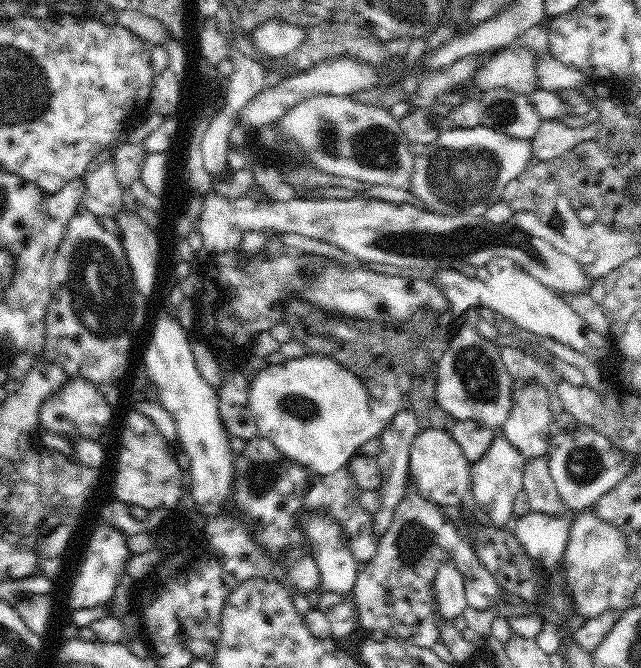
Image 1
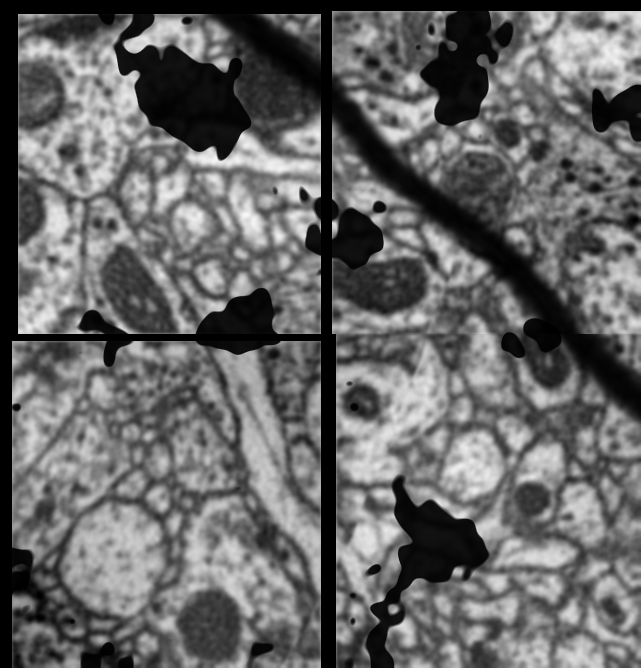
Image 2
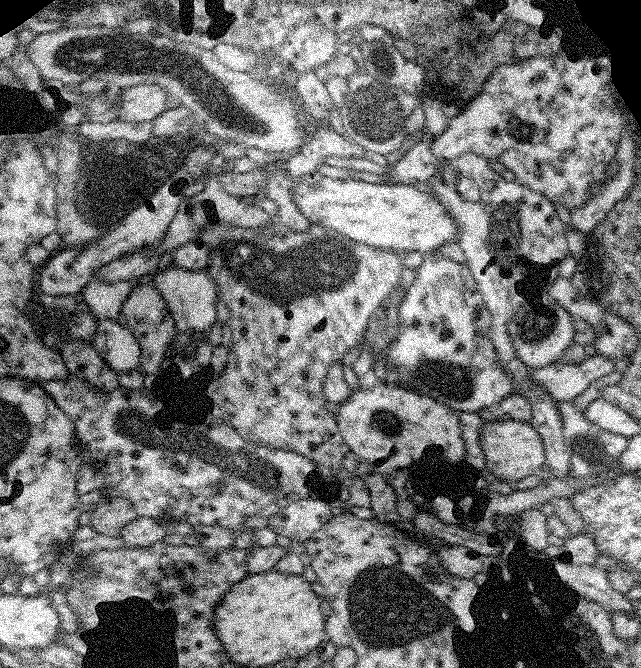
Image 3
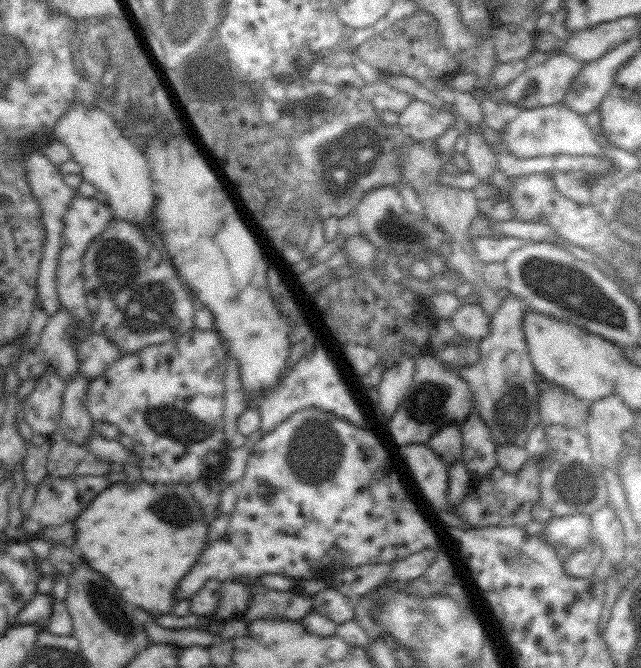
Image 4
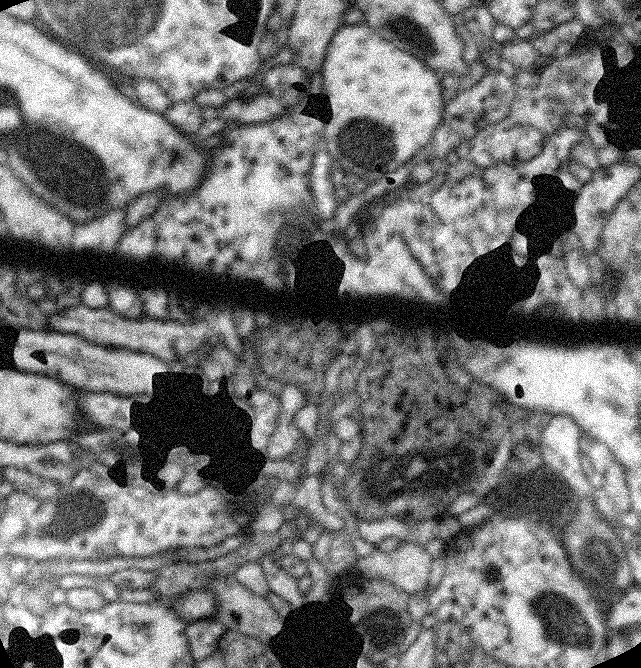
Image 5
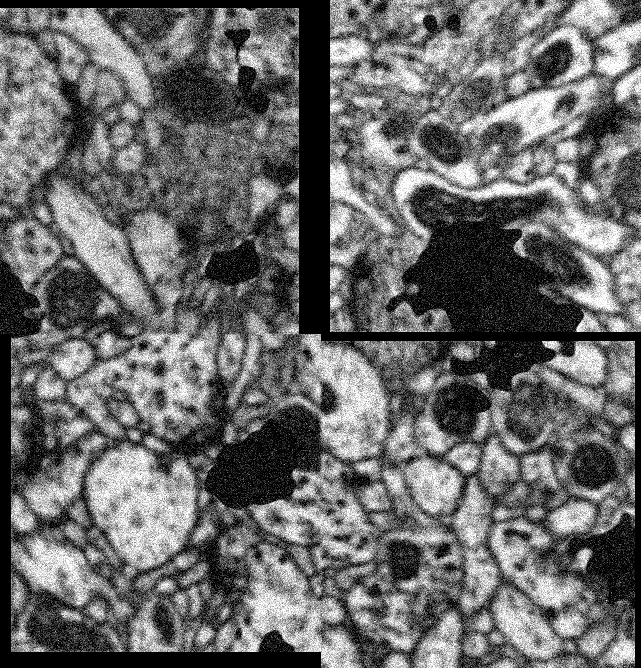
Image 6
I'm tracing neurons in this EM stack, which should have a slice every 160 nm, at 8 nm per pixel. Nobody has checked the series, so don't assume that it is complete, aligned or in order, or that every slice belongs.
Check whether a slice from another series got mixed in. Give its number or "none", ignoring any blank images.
none

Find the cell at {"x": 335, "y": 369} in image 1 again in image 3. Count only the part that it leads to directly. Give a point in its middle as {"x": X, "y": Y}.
{"x": 405, "y": 437}

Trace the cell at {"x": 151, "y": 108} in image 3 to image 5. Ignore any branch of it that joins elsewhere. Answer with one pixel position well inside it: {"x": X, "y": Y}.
{"x": 415, "y": 664}

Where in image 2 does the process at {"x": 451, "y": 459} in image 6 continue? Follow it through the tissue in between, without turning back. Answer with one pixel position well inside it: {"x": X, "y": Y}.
{"x": 518, "y": 435}

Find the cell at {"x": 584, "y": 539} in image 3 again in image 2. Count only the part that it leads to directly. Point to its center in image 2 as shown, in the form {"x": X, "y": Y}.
{"x": 507, "y": 608}

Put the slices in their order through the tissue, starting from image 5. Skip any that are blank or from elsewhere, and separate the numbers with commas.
5, 4, 6, 1, 2, 3

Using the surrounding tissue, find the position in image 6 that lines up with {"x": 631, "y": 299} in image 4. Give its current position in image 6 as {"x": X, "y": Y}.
{"x": 627, "y": 275}

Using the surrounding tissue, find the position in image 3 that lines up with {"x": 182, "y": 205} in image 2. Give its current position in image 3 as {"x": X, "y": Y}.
{"x": 115, "y": 315}

